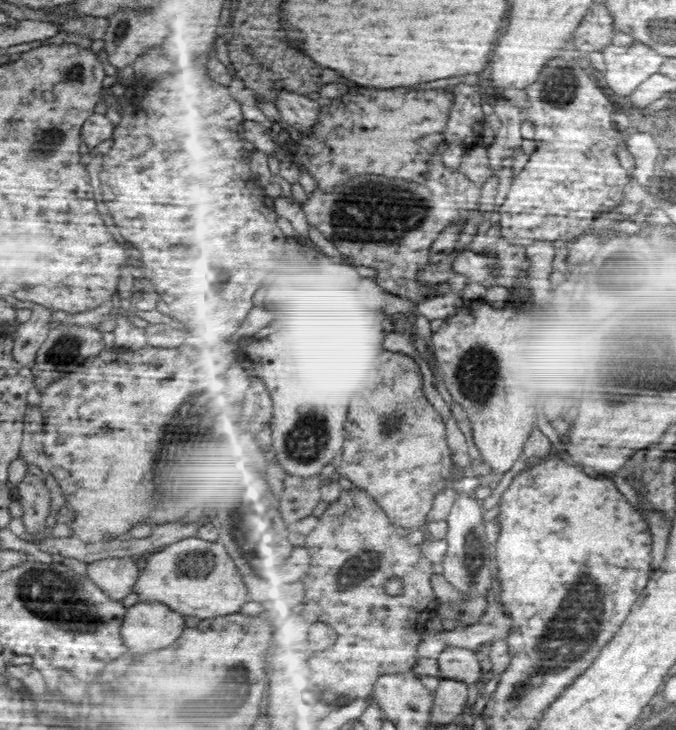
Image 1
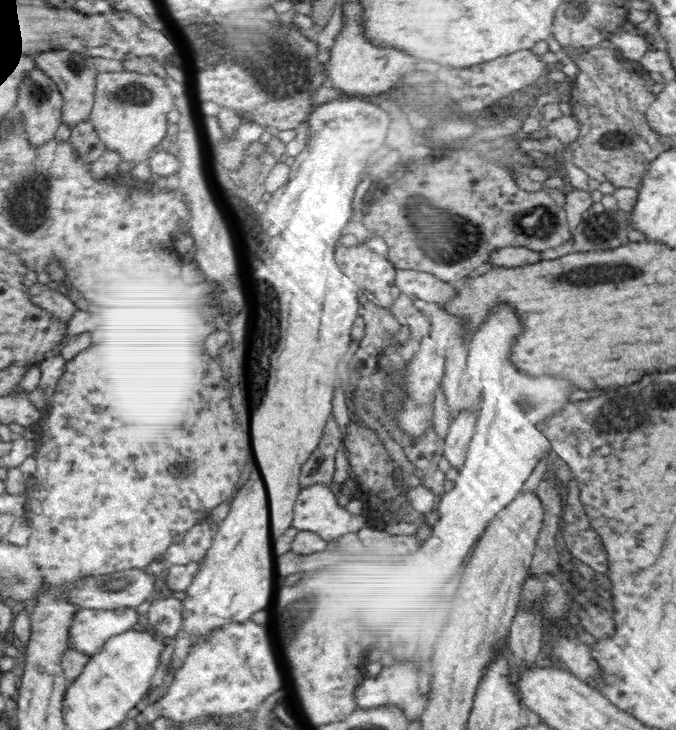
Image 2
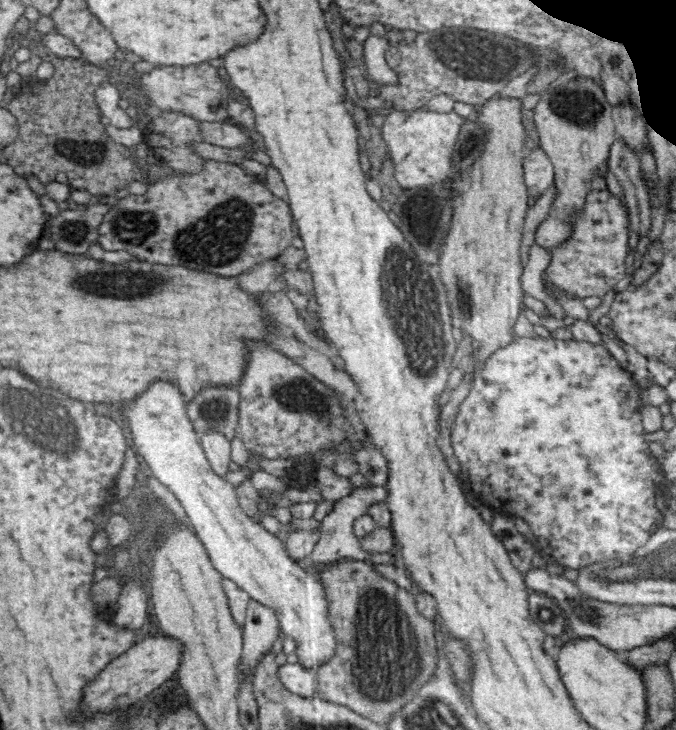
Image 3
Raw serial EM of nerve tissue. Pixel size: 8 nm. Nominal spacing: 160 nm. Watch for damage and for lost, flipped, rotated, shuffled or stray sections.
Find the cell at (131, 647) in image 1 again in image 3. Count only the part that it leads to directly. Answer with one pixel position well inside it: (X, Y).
(606, 692)

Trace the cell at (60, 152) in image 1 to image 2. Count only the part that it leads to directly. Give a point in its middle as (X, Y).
(116, 241)

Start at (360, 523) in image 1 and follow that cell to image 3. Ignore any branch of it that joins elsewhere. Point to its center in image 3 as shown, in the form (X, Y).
(385, 650)

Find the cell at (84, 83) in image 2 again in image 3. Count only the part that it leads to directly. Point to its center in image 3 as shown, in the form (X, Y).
(629, 128)

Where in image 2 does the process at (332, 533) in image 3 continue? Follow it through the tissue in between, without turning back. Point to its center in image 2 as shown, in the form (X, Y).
(318, 510)

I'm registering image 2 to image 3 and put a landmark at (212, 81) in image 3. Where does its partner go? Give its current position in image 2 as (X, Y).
(447, 74)

